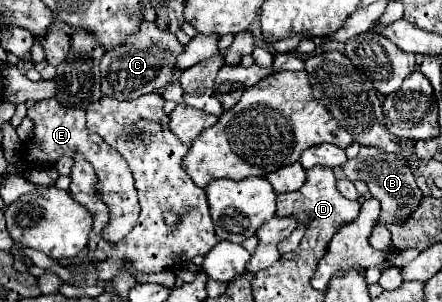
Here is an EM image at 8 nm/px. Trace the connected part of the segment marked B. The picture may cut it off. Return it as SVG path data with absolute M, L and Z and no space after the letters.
M363 146L355 158L351 158L343 164L343 172L347 178L363 178L371 196L379 200L381 212L375 222L377 226L389 226L389 224L403 222L407 216L413 214L413 210L417 210L417 206L423 200L423 194L421 194L419 186L415 184L415 176L411 172L409 164L399 154L389 154L379 148Z

